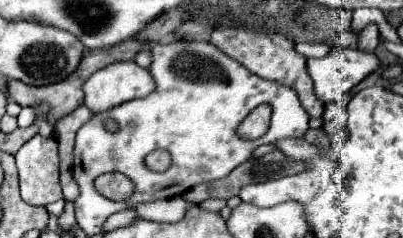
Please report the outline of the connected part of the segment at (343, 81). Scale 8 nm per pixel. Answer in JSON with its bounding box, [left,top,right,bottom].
[307,47,379,103]

